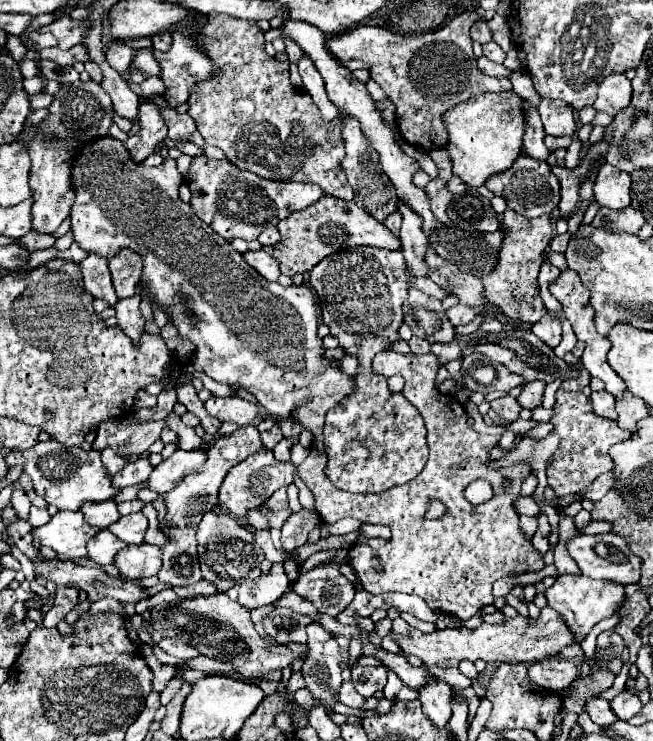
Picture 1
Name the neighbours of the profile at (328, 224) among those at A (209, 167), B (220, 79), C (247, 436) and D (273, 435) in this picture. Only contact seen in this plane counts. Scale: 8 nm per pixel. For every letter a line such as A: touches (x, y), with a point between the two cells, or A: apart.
A: touches (300, 209)
B: touches (338, 197)
C: apart
D: apart

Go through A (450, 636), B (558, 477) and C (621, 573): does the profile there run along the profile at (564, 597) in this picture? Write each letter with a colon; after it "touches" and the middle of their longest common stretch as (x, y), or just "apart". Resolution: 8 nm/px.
A: touches (564, 621)
B: apart
C: touches (603, 579)

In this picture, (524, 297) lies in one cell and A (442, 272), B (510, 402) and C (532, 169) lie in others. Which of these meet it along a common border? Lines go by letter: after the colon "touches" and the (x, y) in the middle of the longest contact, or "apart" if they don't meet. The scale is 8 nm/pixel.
A: touches (483, 290)
B: apart
C: touches (527, 216)

